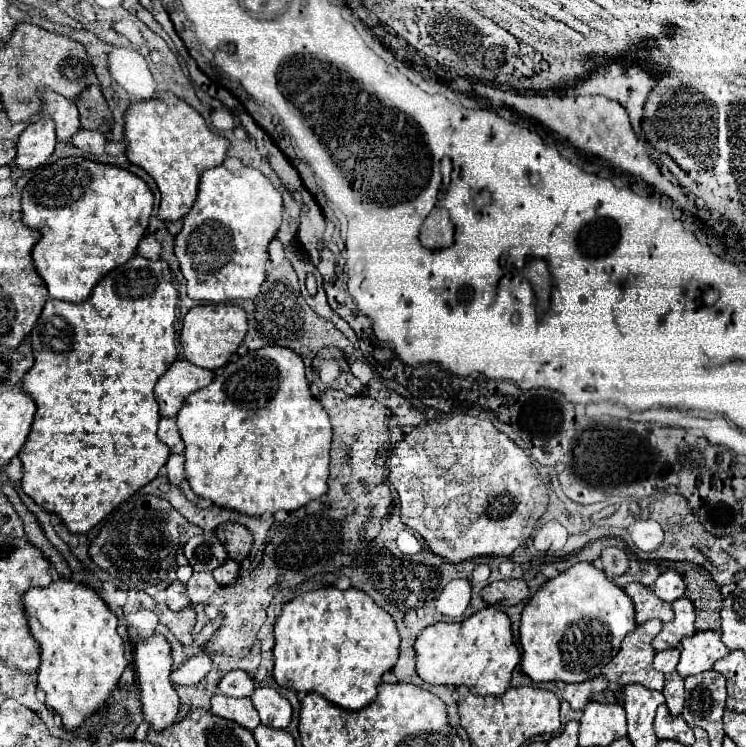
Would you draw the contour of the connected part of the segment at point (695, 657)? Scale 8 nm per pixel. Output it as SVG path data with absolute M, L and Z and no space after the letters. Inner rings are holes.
M696 632L680 642L680 662L678 674L688 678L692 674L702 674L712 670L712 664L728 654L716 632Z

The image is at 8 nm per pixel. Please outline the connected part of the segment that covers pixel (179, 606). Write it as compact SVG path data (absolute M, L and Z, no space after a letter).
M174 580L168 588L166 588L166 604L170 610L184 610L190 600L188 600L188 594L186 594L186 586L178 580Z

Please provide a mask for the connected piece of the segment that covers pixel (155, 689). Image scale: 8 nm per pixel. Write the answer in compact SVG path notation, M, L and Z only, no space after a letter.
M154 632L148 638L134 640L134 672L140 690L140 702L144 708L144 720L150 724L150 728L162 730L174 724L178 714L178 694L170 682L170 672L172 672L170 644L162 634Z

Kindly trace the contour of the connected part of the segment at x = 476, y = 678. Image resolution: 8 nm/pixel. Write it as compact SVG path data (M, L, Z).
M486 606L462 622L436 622L424 628L414 644L416 672L426 684L468 686L472 694L500 696L510 688L510 678L520 662L520 650L514 646L510 618Z

